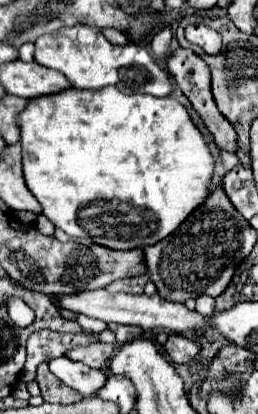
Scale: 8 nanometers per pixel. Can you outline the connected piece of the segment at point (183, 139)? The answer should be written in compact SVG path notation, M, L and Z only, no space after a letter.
M103 87L97 91L79 91L79 89L67 89L63 93L35 97L29 101L23 115L19 115L21 125L21 145L23 145L23 171L29 191L35 195L35 199L43 207L43 215L47 215L55 227L63 229L69 237L91 237L97 245L115 249L115 251L127 251L137 247L147 247L153 243L159 243L161 239L169 237L171 231L175 231L197 207L201 207L209 193L211 193L211 179L215 171L215 157L209 151L209 145L201 131L191 121L191 115L187 109L173 97L157 99L151 95L125 95L117 87Z

